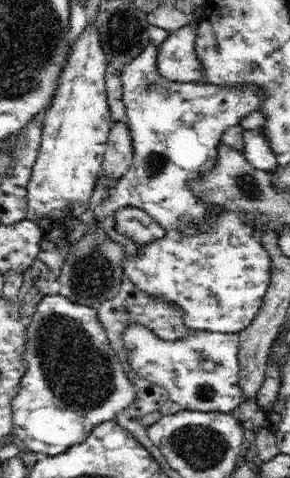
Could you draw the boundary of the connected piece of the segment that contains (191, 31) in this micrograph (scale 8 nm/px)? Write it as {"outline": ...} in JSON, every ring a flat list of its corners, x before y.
{"outline":[[198,19,169,32,156,54,155,66,160,77,179,83,203,80,204,67,194,51,197,28]]}

